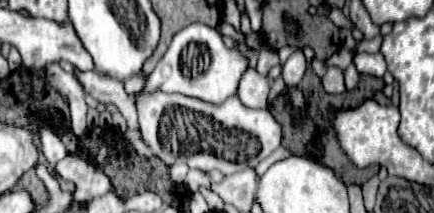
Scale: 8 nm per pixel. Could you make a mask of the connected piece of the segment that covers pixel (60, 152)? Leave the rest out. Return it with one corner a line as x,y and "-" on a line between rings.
41,128
41,146
43,146
43,154
51,166
55,166
59,160
63,160
67,156
65,144
59,140
59,136
51,134
47,128

